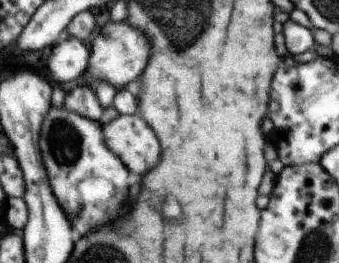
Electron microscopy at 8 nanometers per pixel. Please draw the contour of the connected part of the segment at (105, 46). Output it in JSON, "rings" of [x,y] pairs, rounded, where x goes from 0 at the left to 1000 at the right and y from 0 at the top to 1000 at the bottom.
{"rings":[[[322,80],[271,156],[263,243],[233,308],[239,319],[268,323],[265,316],[280,304],[304,304],[330,319],[345,342],[363,338],[422,274],[434,221],[440,221],[440,160],[422,129],[410,129],[410,114],[386,106],[369,80]]]}

